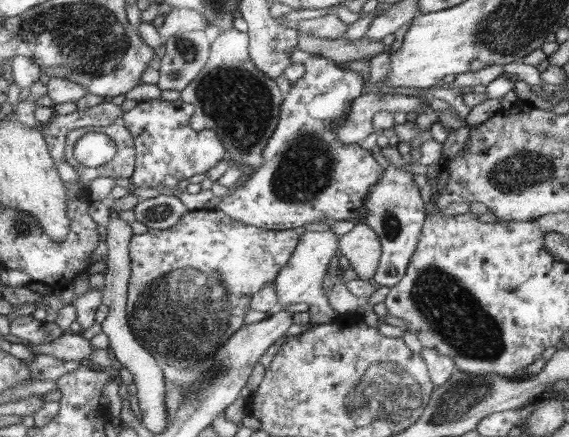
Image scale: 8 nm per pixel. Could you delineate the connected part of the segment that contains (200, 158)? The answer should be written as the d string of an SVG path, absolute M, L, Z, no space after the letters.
M160 97L138 102L131 111L123 113L121 119L134 137L134 147L137 149L134 174L129 177L134 189L158 186L167 175L178 180L189 179L209 171L223 159L226 146L218 133L212 130L194 131L190 127L195 111L192 103L181 99L167 101Z

